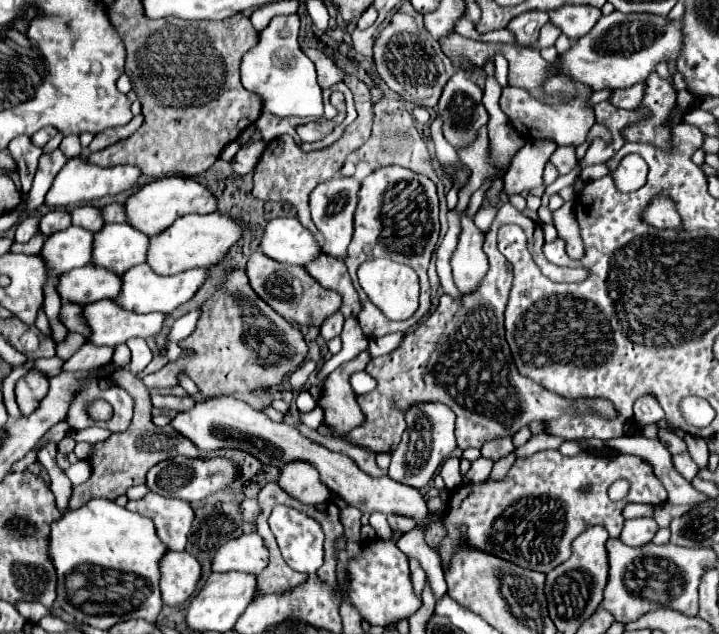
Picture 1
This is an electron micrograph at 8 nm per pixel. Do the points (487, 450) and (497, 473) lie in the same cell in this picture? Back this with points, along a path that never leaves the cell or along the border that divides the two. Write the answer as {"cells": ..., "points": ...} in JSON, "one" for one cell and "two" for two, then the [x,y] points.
{"cells":"two","points":[[495,462],[502,459],[502,457],[506,457],[506,455],[509,455],[513,450],[515,450]]}

